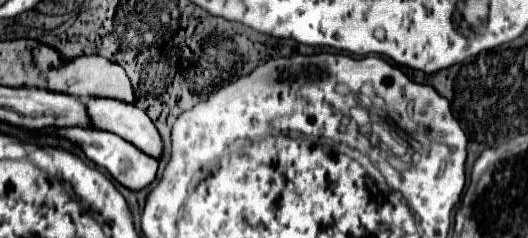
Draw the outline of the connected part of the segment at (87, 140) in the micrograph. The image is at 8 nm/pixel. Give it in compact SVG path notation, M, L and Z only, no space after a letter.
M71 127L71 129L45 129L45 131L51 131L51 133L59 133L63 137L67 137L69 141L77 143L83 153L99 167L107 169L109 175L113 179L117 179L123 187L131 189L131 191L141 191L145 189L147 185L151 185L157 177L157 169L159 169L159 161L145 155L143 151L135 149L133 145L129 145L125 139L113 135L113 133L107 133L107 131L101 131L101 129L91 129L91 131L83 131L81 127Z

